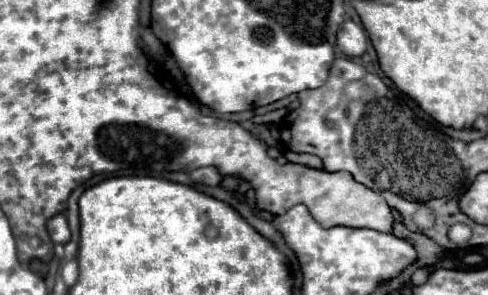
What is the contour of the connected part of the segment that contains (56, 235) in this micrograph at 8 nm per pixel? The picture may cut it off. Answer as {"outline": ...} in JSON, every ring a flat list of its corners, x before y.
{"outline":[[53,215,47,221,47,231,49,231,53,243,67,243,71,237,69,227,67,227,67,219,63,215]]}

